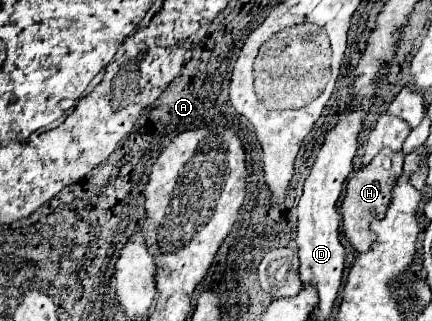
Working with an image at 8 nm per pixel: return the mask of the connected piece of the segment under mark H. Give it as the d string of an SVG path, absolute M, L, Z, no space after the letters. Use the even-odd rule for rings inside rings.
M383 148L371 164L363 166L349 182L347 182L347 194L341 204L343 212L343 224L345 224L345 234L351 246L357 252L367 252L375 240L375 234L369 230L369 224L373 220L383 220L385 212L391 204L391 190L397 182L397 178L403 172L403 152L389 152L389 148Z

